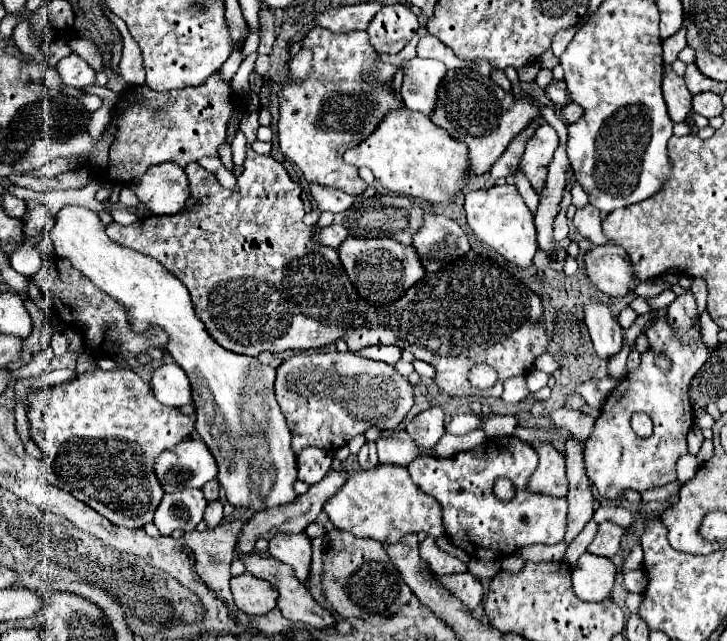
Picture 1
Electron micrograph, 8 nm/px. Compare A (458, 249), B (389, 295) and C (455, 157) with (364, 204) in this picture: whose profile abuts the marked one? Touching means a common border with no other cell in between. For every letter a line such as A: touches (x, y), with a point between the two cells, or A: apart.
A: touches (418, 228)
B: touches (381, 237)
C: touches (401, 194)

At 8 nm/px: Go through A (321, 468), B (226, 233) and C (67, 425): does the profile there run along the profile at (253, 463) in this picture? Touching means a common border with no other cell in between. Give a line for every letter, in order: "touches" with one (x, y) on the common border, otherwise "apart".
A: touches (296, 467)
B: touches (186, 289)
C: touches (195, 421)

